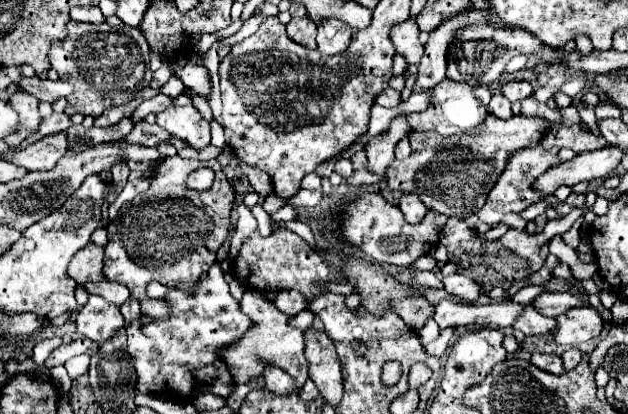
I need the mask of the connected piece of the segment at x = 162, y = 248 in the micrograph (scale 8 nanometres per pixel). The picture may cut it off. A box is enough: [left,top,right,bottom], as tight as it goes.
[104,155,236,319]

